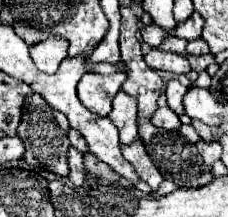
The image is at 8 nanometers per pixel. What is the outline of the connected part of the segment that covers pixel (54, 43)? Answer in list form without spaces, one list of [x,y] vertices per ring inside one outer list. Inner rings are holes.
[[[56,36],[30,46],[30,56],[32,56],[34,64],[38,66],[38,70],[42,70],[46,74],[54,74],[58,70],[60,62],[66,58],[66,52],[68,52],[66,40],[56,38]]]

